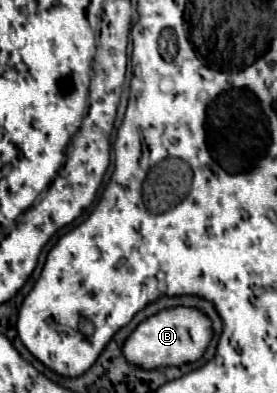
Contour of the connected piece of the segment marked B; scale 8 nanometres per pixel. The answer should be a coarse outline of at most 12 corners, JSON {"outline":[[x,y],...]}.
{"outline":[[171,307],[141,321],[123,355],[141,369],[203,357],[211,319]]}

